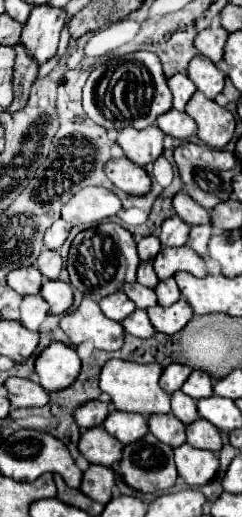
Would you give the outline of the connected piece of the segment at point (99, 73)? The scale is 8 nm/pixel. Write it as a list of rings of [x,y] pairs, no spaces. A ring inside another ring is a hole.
[[[132,52],[98,66],[84,86],[82,106],[86,116],[106,130],[142,130],[144,126],[154,124],[160,114],[172,108],[172,94],[160,58],[152,52]]]

